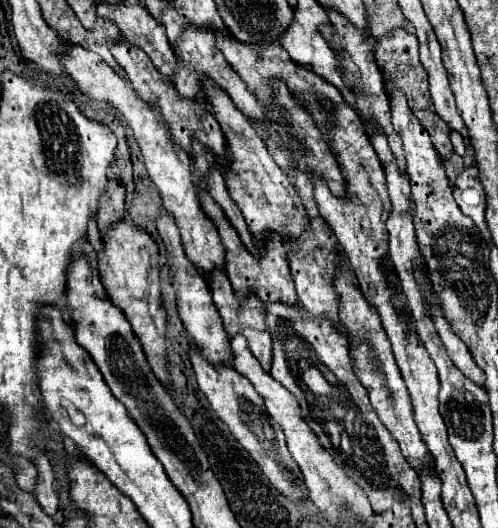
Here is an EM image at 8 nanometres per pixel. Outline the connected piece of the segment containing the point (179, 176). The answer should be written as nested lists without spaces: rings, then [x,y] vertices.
[[[67,43],[67,51],[59,55],[59,59],[63,59],[65,71],[75,79],[79,89],[85,91],[89,99],[109,103],[111,109],[115,109],[127,119],[141,147],[147,173],[161,193],[163,207],[173,215],[175,225],[181,231],[183,247],[189,261],[197,265],[203,275],[207,275],[211,267],[219,267],[223,271],[223,259],[225,259],[223,243],[219,239],[219,233],[215,231],[215,223],[211,223],[211,219],[207,219],[207,215],[203,215],[203,209],[199,207],[199,195],[195,195],[195,181],[191,175],[191,159],[189,155],[185,155],[183,147],[175,147],[175,143],[171,143],[171,135],[167,135],[167,127],[159,123],[159,115],[155,115],[155,107],[151,107],[151,103],[143,103],[143,99],[131,87],[129,79],[121,77],[113,67],[109,67],[93,51]]]

